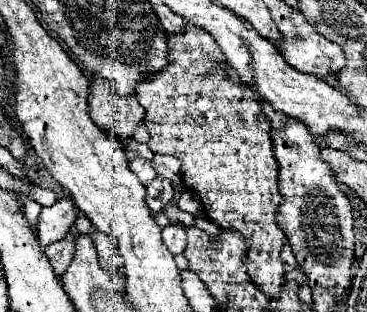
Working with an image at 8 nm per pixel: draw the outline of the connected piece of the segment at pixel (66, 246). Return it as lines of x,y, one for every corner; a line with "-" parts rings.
73,228
59,242
45,246
45,254
51,260
55,274
61,276
65,272
65,268
69,266
73,254
75,254
75,232
73,232

